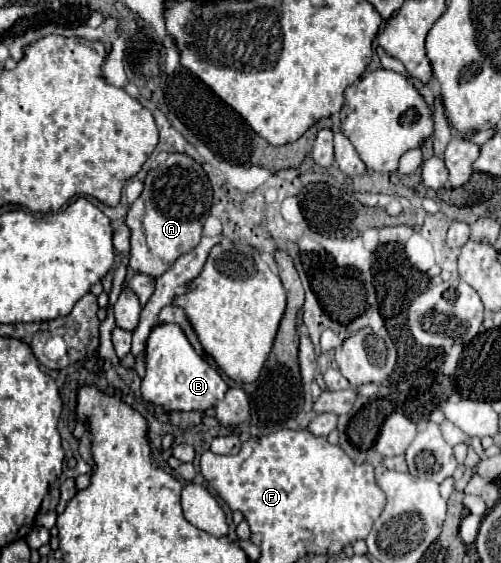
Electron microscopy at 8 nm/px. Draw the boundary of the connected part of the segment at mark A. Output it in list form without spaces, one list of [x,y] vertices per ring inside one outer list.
[[[170,153],[164,163],[148,171],[142,195],[128,209],[130,267],[138,273],[160,277],[182,253],[188,253],[200,243],[210,205],[212,187],[202,165],[184,153]]]

